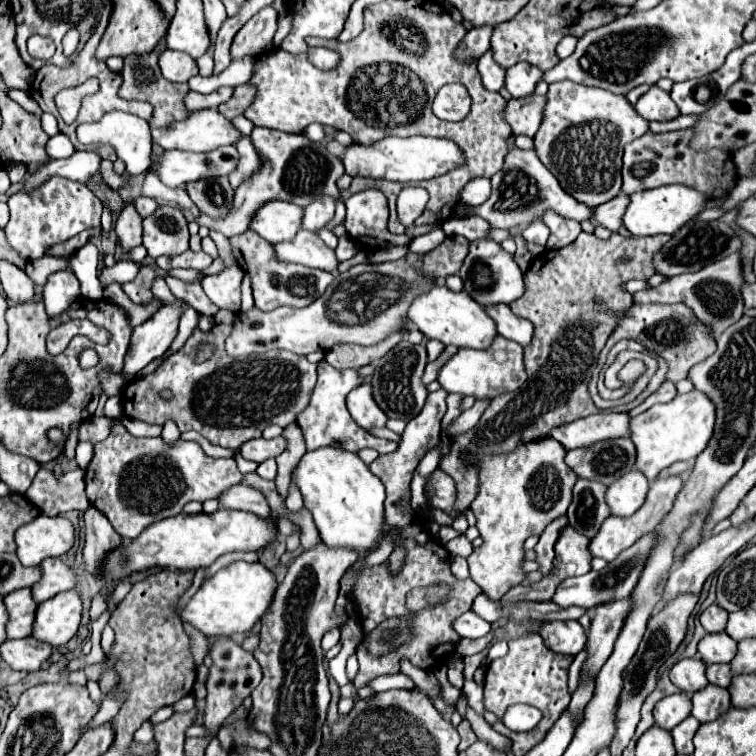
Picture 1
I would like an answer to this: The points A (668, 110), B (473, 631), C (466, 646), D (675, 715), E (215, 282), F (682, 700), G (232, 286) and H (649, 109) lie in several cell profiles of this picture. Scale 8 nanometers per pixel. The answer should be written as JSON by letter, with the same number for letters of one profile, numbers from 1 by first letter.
{"A":1,"B":2,"C":3,"D":4,"E":5,"F":4,"G":5,"H":1}

